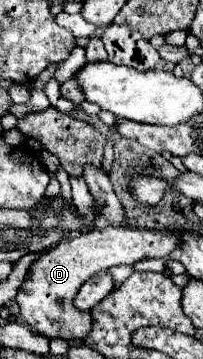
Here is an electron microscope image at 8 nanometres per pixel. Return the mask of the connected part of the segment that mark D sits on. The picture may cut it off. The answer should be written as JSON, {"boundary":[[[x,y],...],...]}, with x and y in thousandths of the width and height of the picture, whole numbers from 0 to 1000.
{"boundary":[[[458,635],[429,652],[369,657],[350,669],[300,674],[261,696],[192,713],[143,763],[113,774],[113,791],[84,813],[84,847],[103,886],[143,903],[153,919],[222,942],[310,942],[310,947],[379,947],[419,942],[448,919],[448,875],[369,864],[360,830],[389,797],[458,769],[468,758],[527,752],[576,735],[635,735],[754,719],[813,719],[862,691],[882,691],[901,669],[882,652],[852,646],[773,646],[773,641],[675,641],[675,635]]]}

